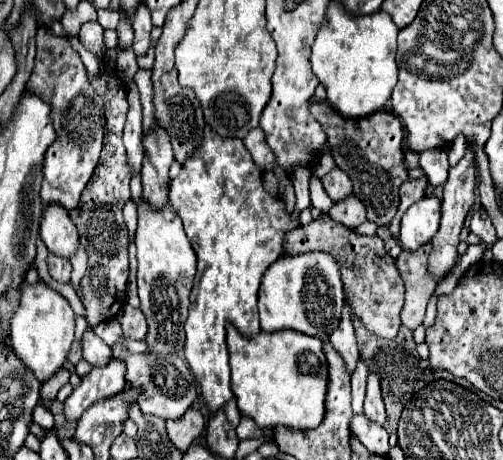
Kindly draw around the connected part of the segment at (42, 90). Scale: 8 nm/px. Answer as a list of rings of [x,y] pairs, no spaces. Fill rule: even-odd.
[[[40,27],[36,35],[36,63],[26,93],[42,97],[50,105],[50,119],[56,129],[56,141],[44,153],[44,181],[42,181],[42,207],[60,205],[68,213],[78,207],[80,193],[90,181],[102,151],[104,139],[104,103],[96,95],[80,55],[66,37],[54,35],[50,29]]]

